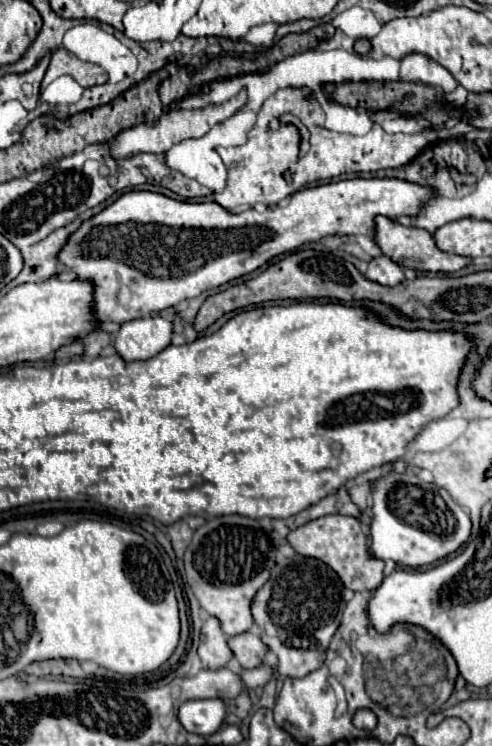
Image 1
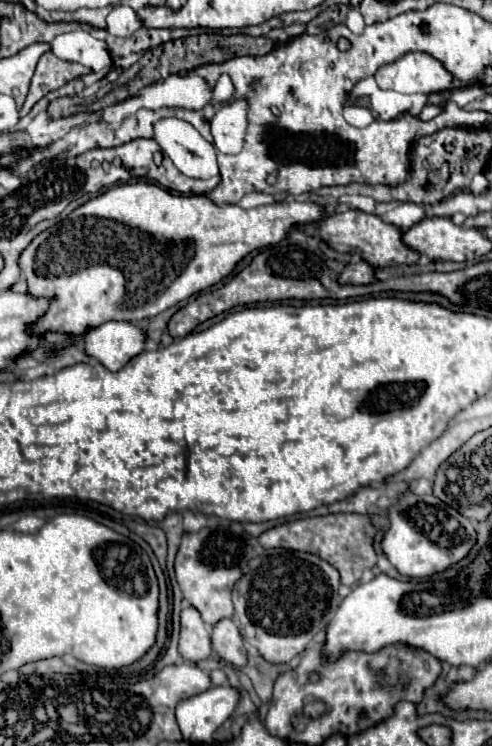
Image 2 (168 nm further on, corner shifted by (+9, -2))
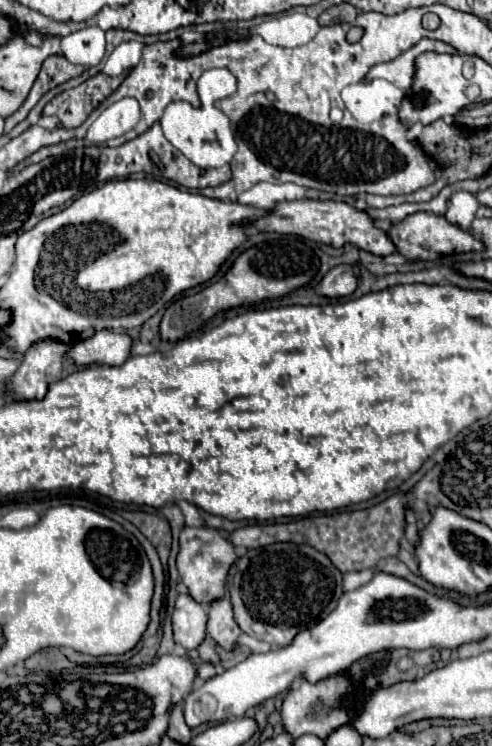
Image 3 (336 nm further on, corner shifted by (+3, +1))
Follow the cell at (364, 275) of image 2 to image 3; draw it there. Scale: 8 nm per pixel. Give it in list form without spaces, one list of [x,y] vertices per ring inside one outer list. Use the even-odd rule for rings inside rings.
[[[346,264],[334,266],[316,286],[316,294],[326,296],[326,298],[340,298],[340,296],[350,296],[356,290],[358,278],[354,276],[352,268]]]

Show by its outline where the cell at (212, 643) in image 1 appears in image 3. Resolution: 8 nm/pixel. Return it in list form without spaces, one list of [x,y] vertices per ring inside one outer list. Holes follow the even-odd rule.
[[[178,594],[172,612],[174,642],[184,648],[198,648],[206,636],[206,610],[190,594]]]

